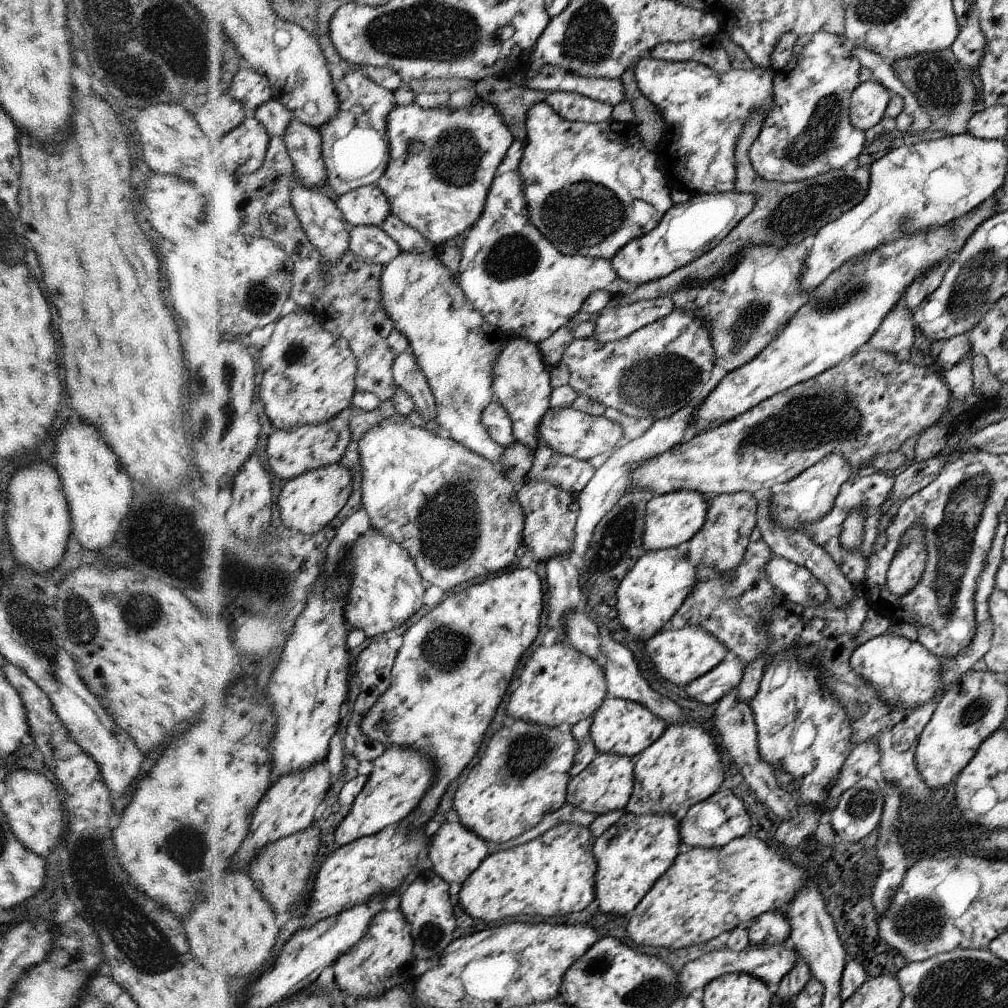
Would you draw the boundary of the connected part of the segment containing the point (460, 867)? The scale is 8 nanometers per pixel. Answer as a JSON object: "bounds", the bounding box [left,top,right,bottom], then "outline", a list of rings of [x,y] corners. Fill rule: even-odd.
{"bounds":[430,822,488,884],"outline":[[[444,822],[430,846],[433,868],[450,884],[463,884],[488,856],[488,842],[463,823]]]}

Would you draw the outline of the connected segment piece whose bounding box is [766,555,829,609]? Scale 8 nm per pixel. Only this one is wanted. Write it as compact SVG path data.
M771 556L766 566L767 579L770 584L789 601L800 607L817 607L829 599L828 588L806 567L784 557Z

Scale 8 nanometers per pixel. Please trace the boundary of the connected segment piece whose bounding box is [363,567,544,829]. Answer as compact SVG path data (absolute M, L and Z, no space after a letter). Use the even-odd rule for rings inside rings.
M518 567L458 594L451 594L436 608L428 609L426 616L406 632L404 646L393 670L392 686L364 719L363 729L374 741L379 740L388 747L412 747L424 751L437 763L437 780L415 810L418 818L413 820L412 828L424 829L430 820L439 818L436 812L444 794L478 754L486 730L508 692L508 684L520 658L524 652L528 654L528 648L540 632L540 616L544 610L542 600L544 592L538 574L528 567Z

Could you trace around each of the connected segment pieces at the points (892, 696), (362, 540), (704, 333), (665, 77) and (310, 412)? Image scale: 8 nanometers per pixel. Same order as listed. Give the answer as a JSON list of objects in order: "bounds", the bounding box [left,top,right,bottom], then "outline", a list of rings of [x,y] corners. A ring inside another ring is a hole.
[{"bounds":[851,633,945,710],"outline":[[[884,633],[861,644],[852,653],[851,665],[855,673],[862,675],[879,690],[885,705],[890,703],[895,710],[928,705],[934,697],[942,696],[941,690],[945,689],[940,658],[918,640],[910,641],[906,637]]]},{"bounds":[340,528,428,638],"outline":[[[372,528],[373,538],[359,537],[348,552],[340,572],[351,580],[347,619],[357,629],[374,638],[383,632],[402,628],[426,604],[428,584],[410,550],[393,538]]]},{"bounds":[562,309,716,421],"outline":[[[674,309],[668,317],[643,326],[620,340],[602,342],[596,338],[576,338],[564,351],[562,361],[568,367],[569,385],[579,394],[598,401],[606,408],[615,408],[634,418],[654,421],[672,416],[680,409],[690,407],[703,395],[704,384],[716,362],[712,335],[705,328],[705,319],[699,313]]]},{"bounds":[634,56,776,196],"outline":[[[644,56],[634,69],[637,87],[660,112],[666,126],[660,141],[657,165],[665,173],[670,188],[686,191],[690,196],[736,190],[737,146],[744,126],[748,124],[752,113],[762,113],[766,118],[769,110],[776,105],[770,68],[731,68],[724,74],[718,74],[710,67],[694,61],[670,62]]]},{"bounds":[260,307,358,430],"outline":[[[297,307],[274,323],[270,344],[261,354],[264,375],[260,395],[272,425],[290,430],[302,425],[324,424],[342,414],[357,392],[358,355],[350,342],[328,330],[314,312]]]}]

